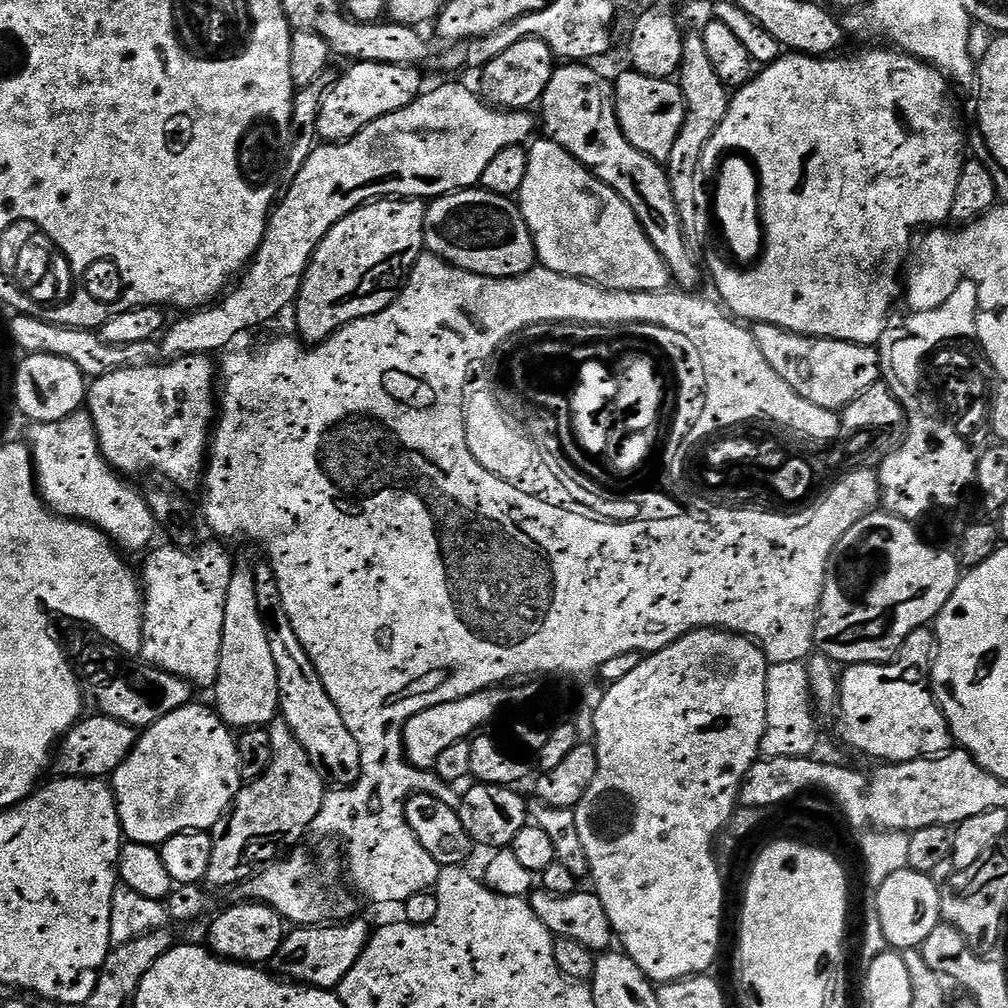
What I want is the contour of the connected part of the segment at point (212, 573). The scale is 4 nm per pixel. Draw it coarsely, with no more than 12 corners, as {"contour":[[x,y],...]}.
{"contour":[[216,544],[144,560],[139,655],[215,685],[230,575]]}

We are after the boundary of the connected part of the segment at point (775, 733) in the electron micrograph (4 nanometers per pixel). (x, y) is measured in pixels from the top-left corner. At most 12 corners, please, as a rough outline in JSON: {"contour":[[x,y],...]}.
{"contour":[[803,662],[767,670],[761,755],[814,752],[816,722]]}

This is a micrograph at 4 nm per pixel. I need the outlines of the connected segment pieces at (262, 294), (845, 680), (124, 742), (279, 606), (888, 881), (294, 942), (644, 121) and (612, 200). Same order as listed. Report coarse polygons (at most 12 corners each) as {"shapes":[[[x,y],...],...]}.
{"shapes":[[[444,84],[314,147],[252,263],[181,315],[207,356],[295,305],[330,229],[373,200],[475,188],[533,135]],[[936,633],[839,677],[840,736],[876,762],[953,751]],[[85,715],[59,737],[57,777],[111,777],[137,729]],[[272,564],[253,565],[281,719],[321,778],[349,788],[358,742],[294,634]],[[907,866],[874,895],[885,942],[916,950],[942,922],[940,888]],[[361,918],[296,926],[270,968],[279,979],[339,989],[366,950]],[[614,81],[630,146],[667,162],[687,116],[679,83]],[[547,138],[518,203],[537,261],[599,288],[665,291],[628,203]]]}

